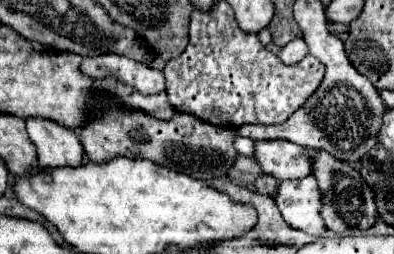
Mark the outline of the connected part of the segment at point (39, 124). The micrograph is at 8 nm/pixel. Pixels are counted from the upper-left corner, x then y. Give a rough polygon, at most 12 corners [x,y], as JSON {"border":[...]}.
{"border":[[42,118],[26,120],[40,168],[80,166],[74,130]]}

